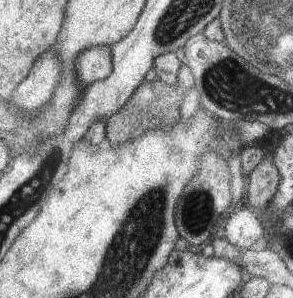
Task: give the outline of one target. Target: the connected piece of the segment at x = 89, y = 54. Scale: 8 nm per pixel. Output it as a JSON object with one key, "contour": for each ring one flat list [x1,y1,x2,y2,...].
{"contour":[[112,46,85,49,77,57,74,66,83,89,96,81,107,79,114,70]]}

